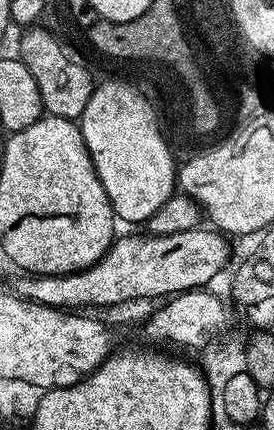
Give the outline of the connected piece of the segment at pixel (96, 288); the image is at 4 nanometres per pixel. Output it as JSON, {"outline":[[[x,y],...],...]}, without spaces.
{"outline":[[[196,229],[185,233],[169,233],[168,235],[127,235],[116,238],[105,254],[99,258],[92,267],[83,271],[74,271],[72,275],[41,275],[28,278],[22,294],[34,303],[43,303],[46,307],[58,307],[60,309],[85,309],[85,306],[101,306],[101,309],[112,307],[121,301],[133,299],[162,300],[162,295],[174,297],[185,291],[206,288],[207,282],[222,269],[231,255],[231,247],[228,236],[218,230],[203,231]]]}

